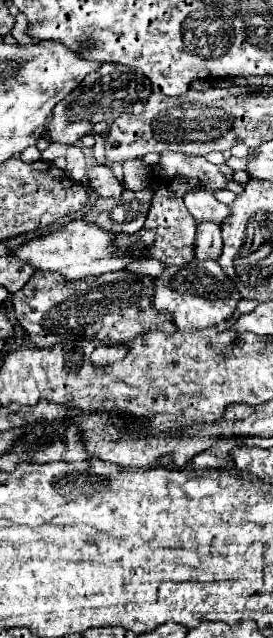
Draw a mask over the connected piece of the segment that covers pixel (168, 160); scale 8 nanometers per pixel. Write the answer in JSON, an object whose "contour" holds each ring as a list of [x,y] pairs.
{"contour":[[[178,152],[162,154],[158,166],[160,166],[158,170],[152,170],[148,186],[152,190],[148,218],[142,230],[138,230],[136,234],[118,234],[118,254],[126,254],[126,246],[130,246],[130,242],[142,242],[142,246],[146,246],[146,258],[156,258],[164,266],[182,266],[194,258],[194,236],[198,226],[184,206],[186,190],[206,190],[206,192],[226,190],[228,182],[234,176],[234,170],[226,164],[216,166],[210,164],[206,158]]]}

